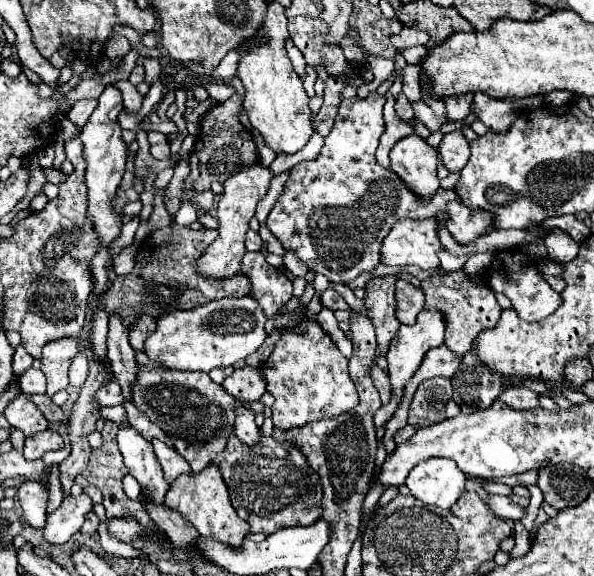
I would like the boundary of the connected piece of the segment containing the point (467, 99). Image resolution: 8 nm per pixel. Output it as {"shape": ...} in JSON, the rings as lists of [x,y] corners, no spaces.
{"shape":[[[457,95],[457,97],[445,97],[445,109],[447,109],[447,121],[463,121],[469,115],[473,95]]]}

